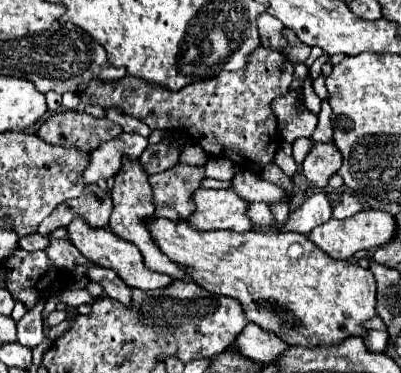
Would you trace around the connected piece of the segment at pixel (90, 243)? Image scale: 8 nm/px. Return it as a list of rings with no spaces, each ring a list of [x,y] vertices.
[[[75,219],[75,223],[71,223],[71,227],[65,227],[69,241],[81,251],[81,255],[85,255],[89,261],[113,269],[129,287],[139,287],[139,289],[159,289],[159,287],[167,287],[171,283],[169,275],[163,273],[155,273],[149,271],[143,263],[143,257],[139,253],[137,247],[133,247],[129,241],[117,237],[115,233],[107,231],[105,227],[91,227],[89,223],[83,223],[83,219]]]

